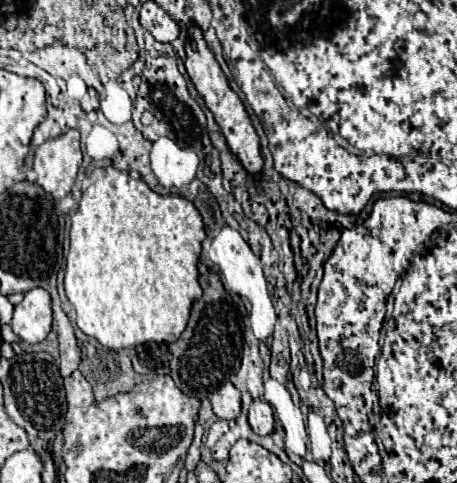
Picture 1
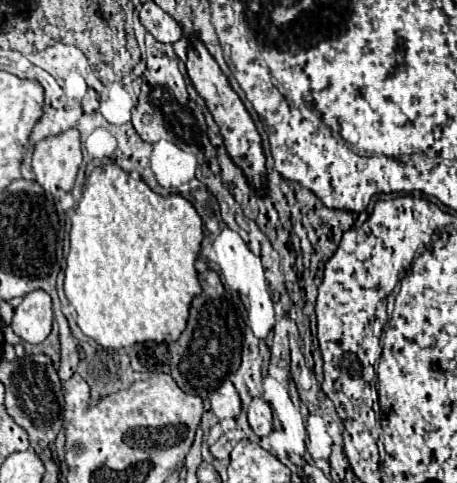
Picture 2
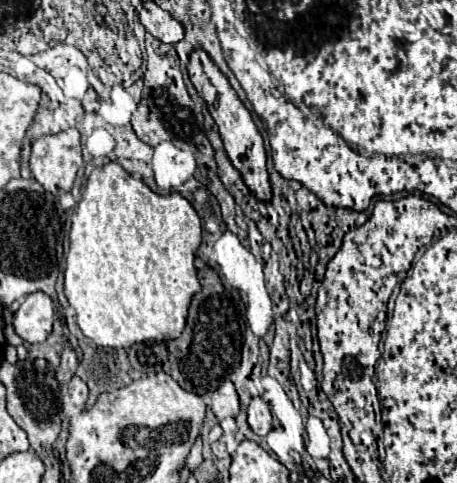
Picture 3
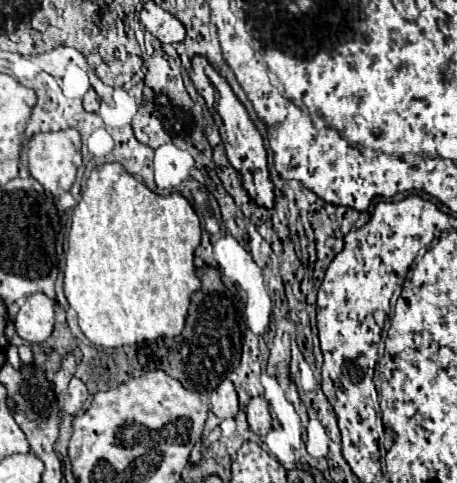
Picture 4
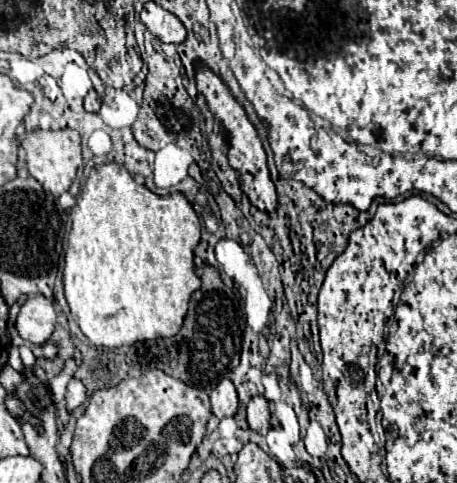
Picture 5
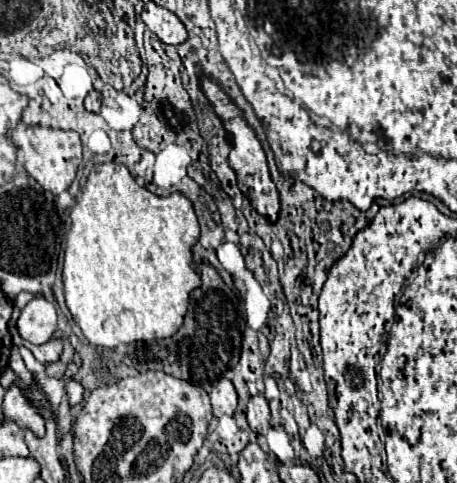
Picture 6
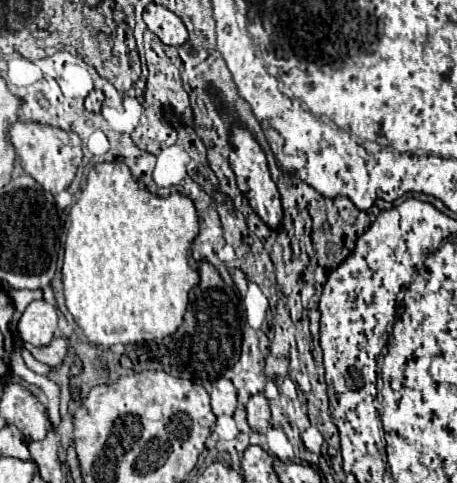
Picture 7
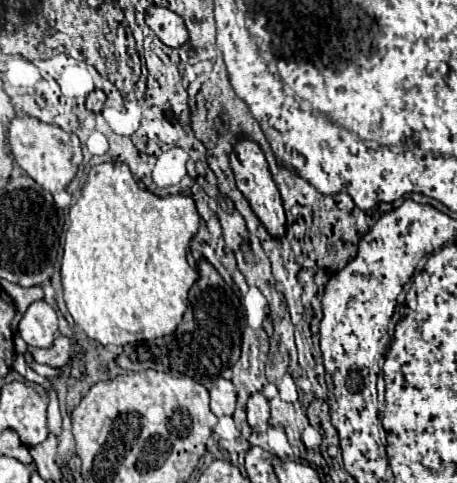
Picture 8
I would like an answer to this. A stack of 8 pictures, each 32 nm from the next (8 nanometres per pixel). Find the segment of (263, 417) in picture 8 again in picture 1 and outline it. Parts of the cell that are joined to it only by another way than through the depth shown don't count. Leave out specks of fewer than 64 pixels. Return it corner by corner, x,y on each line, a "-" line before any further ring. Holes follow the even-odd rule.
254,400
250,406
250,412
248,412
248,422
258,436
272,434
272,430
274,430
272,406
264,400

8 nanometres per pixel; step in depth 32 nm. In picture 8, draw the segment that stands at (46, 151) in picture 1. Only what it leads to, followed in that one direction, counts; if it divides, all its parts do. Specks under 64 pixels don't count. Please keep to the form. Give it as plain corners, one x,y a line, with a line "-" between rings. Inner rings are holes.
16,116
12,120
12,124
10,124
10,146
12,146
14,160
18,162
18,166
48,192
64,190
72,182
72,178
76,176
78,166
82,164
82,150
80,150
78,136
68,134
58,126
44,124
36,118

